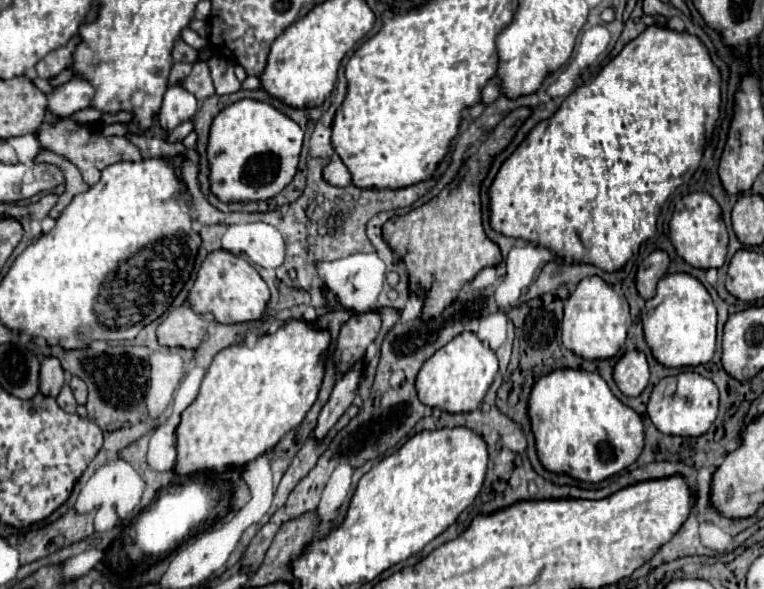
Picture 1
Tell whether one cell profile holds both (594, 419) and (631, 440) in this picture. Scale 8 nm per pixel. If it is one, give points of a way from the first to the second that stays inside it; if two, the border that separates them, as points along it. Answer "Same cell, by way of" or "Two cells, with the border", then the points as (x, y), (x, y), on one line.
Same cell, by way of (616, 430)

